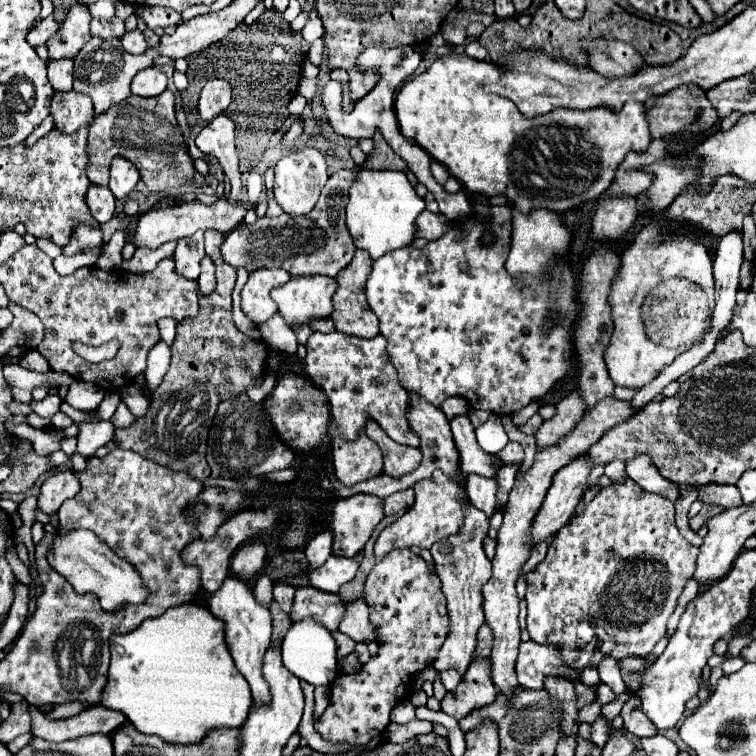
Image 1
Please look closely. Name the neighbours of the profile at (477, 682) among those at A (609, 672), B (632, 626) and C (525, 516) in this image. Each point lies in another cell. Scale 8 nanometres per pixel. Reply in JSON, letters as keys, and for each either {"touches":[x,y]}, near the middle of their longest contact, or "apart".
{"A":"apart","B":"apart","C":{"touches":[491,678]}}

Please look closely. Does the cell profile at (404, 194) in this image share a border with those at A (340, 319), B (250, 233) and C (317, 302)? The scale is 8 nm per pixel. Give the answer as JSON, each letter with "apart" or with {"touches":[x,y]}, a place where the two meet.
{"A":{"touches":[367,252]},"B":{"touches":[345,211]},"C":"apart"}

